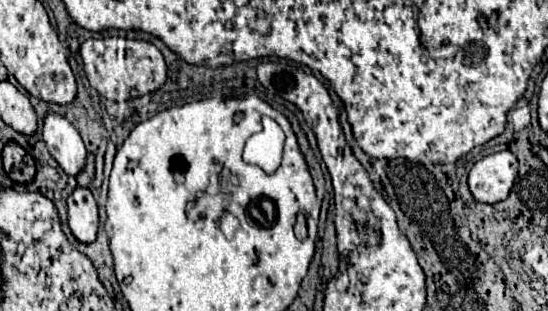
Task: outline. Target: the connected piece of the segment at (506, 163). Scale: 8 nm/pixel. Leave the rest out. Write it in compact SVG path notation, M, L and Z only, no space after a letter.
M510 151L488 155L470 169L468 185L476 201L498 203L510 195L518 175L518 159Z

